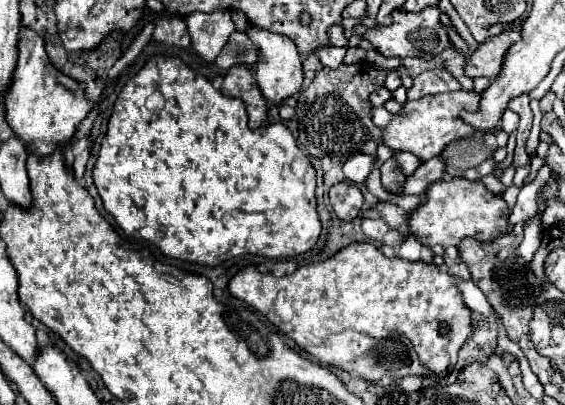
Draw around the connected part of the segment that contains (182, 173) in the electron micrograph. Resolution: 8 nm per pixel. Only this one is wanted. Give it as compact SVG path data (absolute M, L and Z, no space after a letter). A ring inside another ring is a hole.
M163 55L157 61L147 61L143 69L137 71L135 77L131 77L117 95L117 101L113 105L113 113L109 117L107 133L101 141L99 157L93 167L93 181L95 187L103 199L103 207L117 225L123 229L123 233L131 239L143 239L153 243L161 249L163 255L171 259L181 261L193 261L193 263L205 263L205 265L219 265L225 259L231 259L235 255L253 253L253 255L265 255L273 259L285 259L295 257L299 253L309 251L321 233L321 223L315 209L315 169L309 161L309 157L297 147L291 131L283 123L267 125L261 129L249 129L247 125L247 111L245 103L237 101L233 97L225 97L219 89L211 85L211 81L203 75L197 75L189 65L185 65L177 55Z

